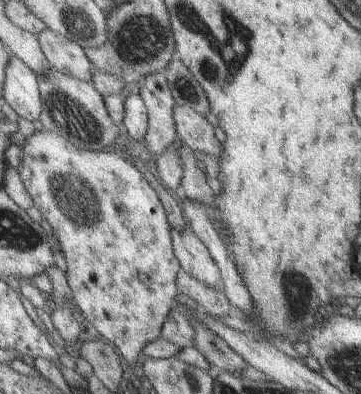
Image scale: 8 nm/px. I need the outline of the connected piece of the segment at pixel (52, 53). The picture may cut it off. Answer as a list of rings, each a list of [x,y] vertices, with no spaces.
[[[51,29],[42,31],[38,38],[46,59],[54,69],[92,82],[94,65],[86,48],[71,38],[55,35]]]

